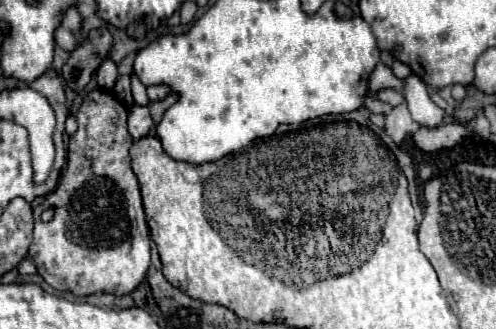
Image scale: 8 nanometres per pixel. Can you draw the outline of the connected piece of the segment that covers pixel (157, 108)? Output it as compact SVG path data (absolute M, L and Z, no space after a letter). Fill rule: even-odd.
M169 94L169 96L167 96L165 100L161 100L161 102L151 102L151 104L149 104L149 110L151 110L151 118L153 118L153 122L159 124L161 118L163 118L163 114L165 114L165 110L171 108L177 100L179 100L177 94Z

